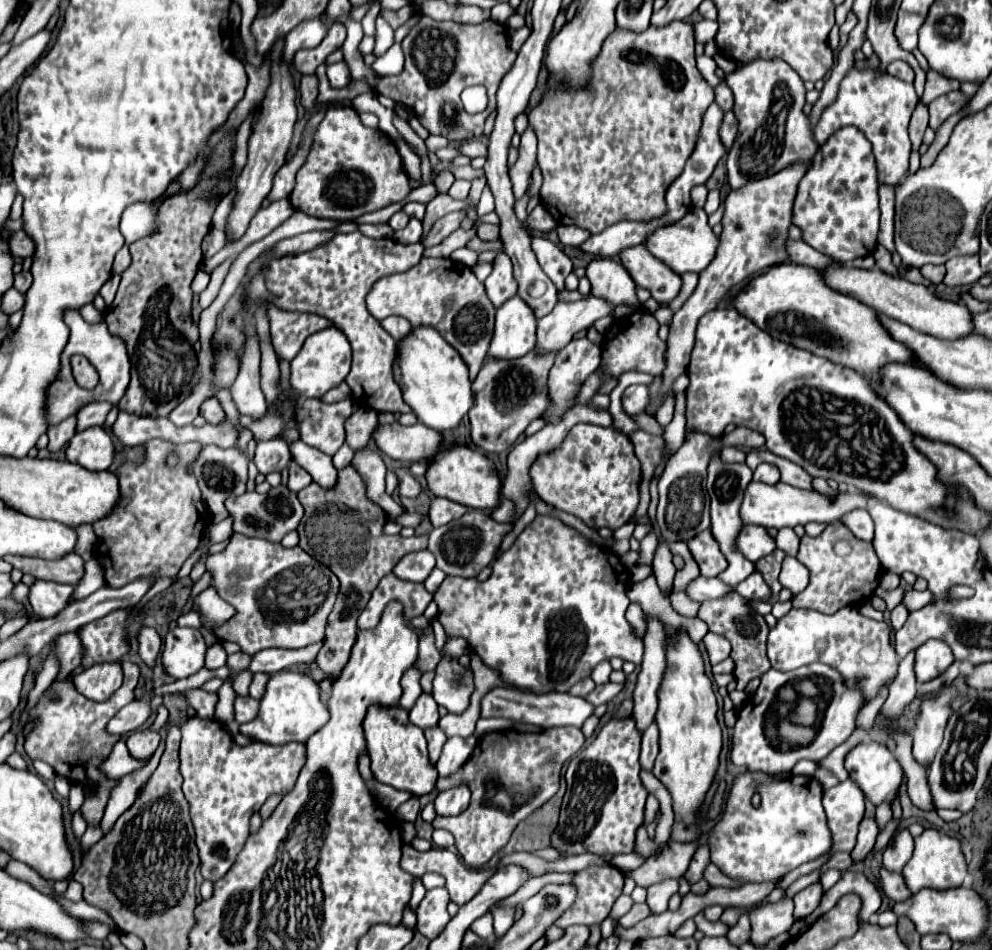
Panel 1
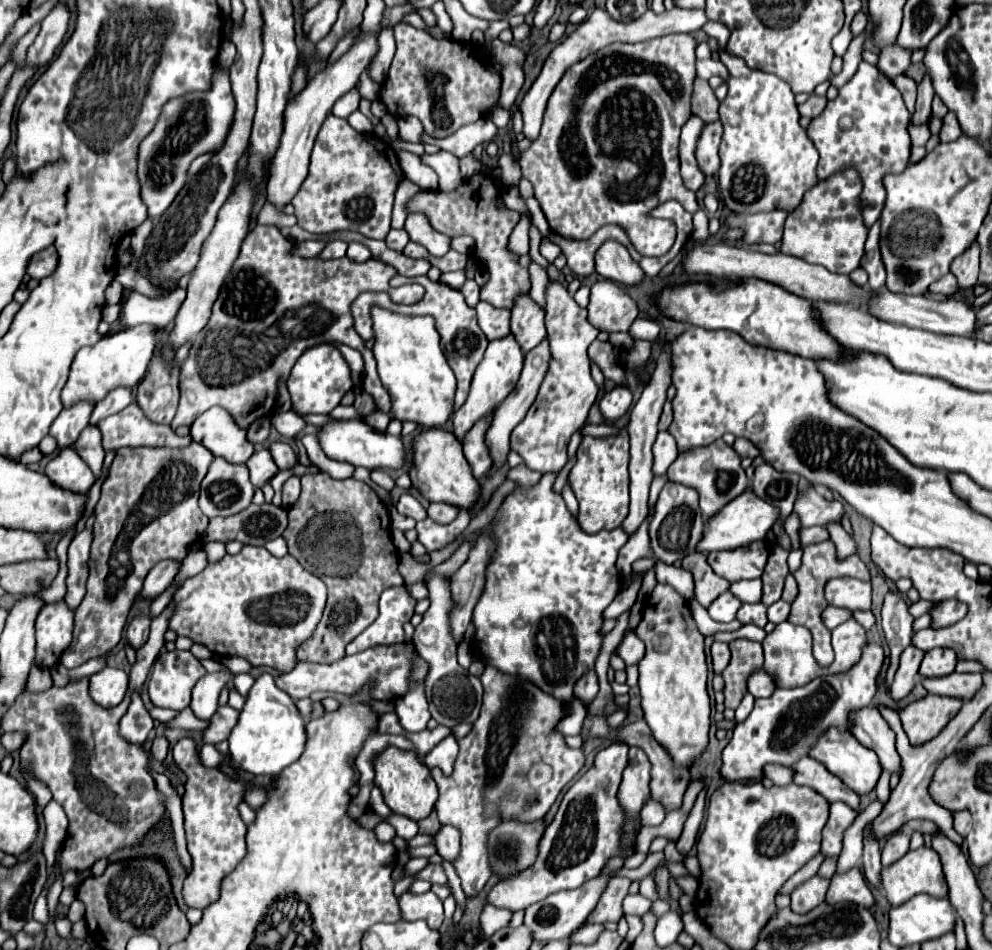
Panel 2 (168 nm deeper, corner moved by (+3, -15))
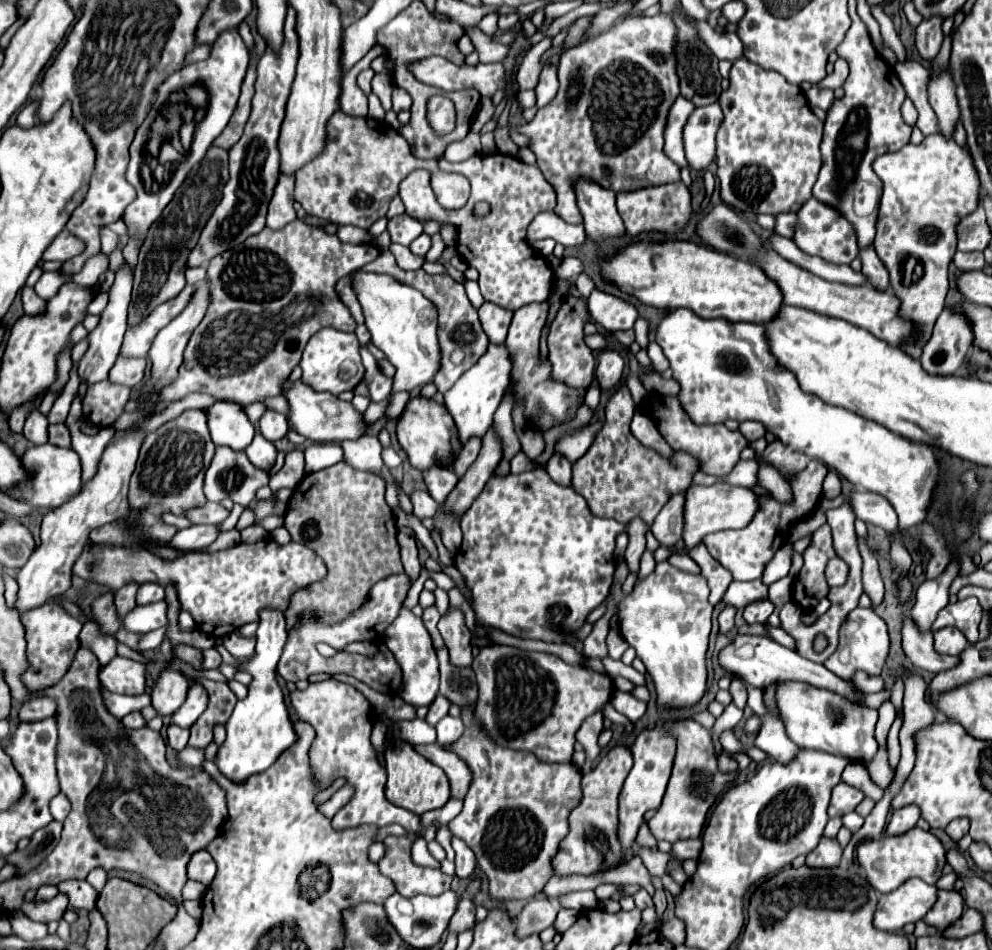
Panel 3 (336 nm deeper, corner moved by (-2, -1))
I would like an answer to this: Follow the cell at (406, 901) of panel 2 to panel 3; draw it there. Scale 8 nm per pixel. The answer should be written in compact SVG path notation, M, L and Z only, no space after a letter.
M407 836L385 838L385 856L379 860L379 870L395 882L399 894L411 898L417 894L443 894L449 890L451 876L443 874L439 868L417 866L411 860L413 840Z

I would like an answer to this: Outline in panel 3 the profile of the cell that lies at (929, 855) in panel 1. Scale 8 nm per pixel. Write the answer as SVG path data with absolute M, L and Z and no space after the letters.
M921 828L907 830L899 836L881 836L879 840L863 840L857 846L857 862L867 872L867 880L871 886L883 894L899 888L909 878L921 878L927 884L937 884L941 876L941 868L945 864L945 850L939 838Z

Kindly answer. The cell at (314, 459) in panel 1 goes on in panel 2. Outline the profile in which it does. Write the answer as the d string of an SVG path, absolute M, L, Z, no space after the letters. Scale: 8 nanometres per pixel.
M274 442L270 444L270 452L274 456L274 462L278 464L280 470L290 470L296 464L300 464L298 454L292 450L292 446L288 446L286 442Z

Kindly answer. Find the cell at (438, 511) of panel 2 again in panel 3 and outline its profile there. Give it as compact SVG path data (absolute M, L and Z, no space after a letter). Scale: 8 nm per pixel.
M433 464L431 468L423 470L423 480L427 484L427 490L429 494L433 496L435 502L443 504L447 494L455 488L457 484L457 476L455 472L449 468L449 466L441 466L441 464Z

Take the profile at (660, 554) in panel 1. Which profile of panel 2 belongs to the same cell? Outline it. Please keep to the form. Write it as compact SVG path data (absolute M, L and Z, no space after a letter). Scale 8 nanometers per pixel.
M658 584L646 600L644 616L636 628L636 634L646 644L646 654L640 660L640 694L644 720L652 728L658 744L670 754L676 768L690 768L706 750L710 734L710 696L706 692L706 654L704 654L704 636L698 632L688 602L668 584Z

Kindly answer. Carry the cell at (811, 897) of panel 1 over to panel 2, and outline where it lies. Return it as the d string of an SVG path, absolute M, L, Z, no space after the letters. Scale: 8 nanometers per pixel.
M814 876L812 880L800 884L792 894L794 912L796 914L806 914L812 908L816 908L818 904L822 904L828 886L830 886L830 880L822 880L818 876Z

